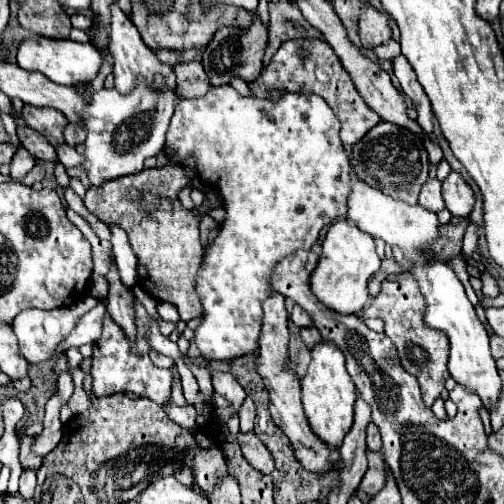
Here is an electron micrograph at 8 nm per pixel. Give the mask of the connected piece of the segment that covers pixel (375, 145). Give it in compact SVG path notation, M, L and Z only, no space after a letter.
M379 122L373 126L363 140L353 146L353 170L359 178L365 178L367 184L383 190L385 194L399 198L407 204L417 204L419 190L427 180L429 158L423 148L423 142L417 134L407 128L401 128L391 122Z

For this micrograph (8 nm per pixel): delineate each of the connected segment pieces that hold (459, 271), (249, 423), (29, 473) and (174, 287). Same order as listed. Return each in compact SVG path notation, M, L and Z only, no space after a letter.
M459 254L459 256L453 258L450 263L453 266L457 277L459 278L459 280L461 280L461 283L465 288L465 292L467 292L467 296L469 300L471 300L471 304L473 304L475 308L479 308L479 300L477 300L477 294L475 294L475 290L473 290L473 287L471 286L469 281L470 276L467 271L466 260L463 258L462 254Z
M247 396L241 410L239 410L239 420L241 420L241 432L247 434L253 430L253 420L255 420L255 404L253 400Z
M25 470L25 472L21 474L21 480L19 480L19 494L21 494L25 500L35 500L35 486L37 486L35 472L33 472L33 470Z
M165 164L117 178L115 182L105 182L99 188L91 186L83 198L87 210L101 222L127 230L129 244L139 260L137 284L157 302L173 304L183 322L201 316L201 302L193 290L193 280L203 260L199 218L191 210L185 210L177 198L189 184L191 178L181 166Z

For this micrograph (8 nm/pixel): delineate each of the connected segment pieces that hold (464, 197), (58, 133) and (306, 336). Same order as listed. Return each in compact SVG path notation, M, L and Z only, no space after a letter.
M451 172L443 182L443 200L445 200L445 208L459 218L469 216L475 202L471 186L457 172Z
M23 106L23 118L25 118L27 126L31 126L39 134L43 134L49 144L53 144L53 146L63 144L63 128L67 126L67 120L57 110Z
M315 326L303 328L303 330L301 330L301 340L303 340L309 348L313 348L313 346L319 344L319 342L323 342L323 338L321 338L321 334L319 334L319 330L317 330Z

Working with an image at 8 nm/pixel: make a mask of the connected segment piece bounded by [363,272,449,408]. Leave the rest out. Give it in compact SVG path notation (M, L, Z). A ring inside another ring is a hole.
M399 274L399 280L383 280L381 292L373 302L365 308L363 318L381 318L385 324L385 334L397 346L399 360L403 360L403 368L419 380L423 402L427 408L439 398L445 388L445 380L449 378L447 370L447 338L439 334L439 330L429 330L423 326L423 296L419 294L419 286L415 286L415 278L411 274Z

